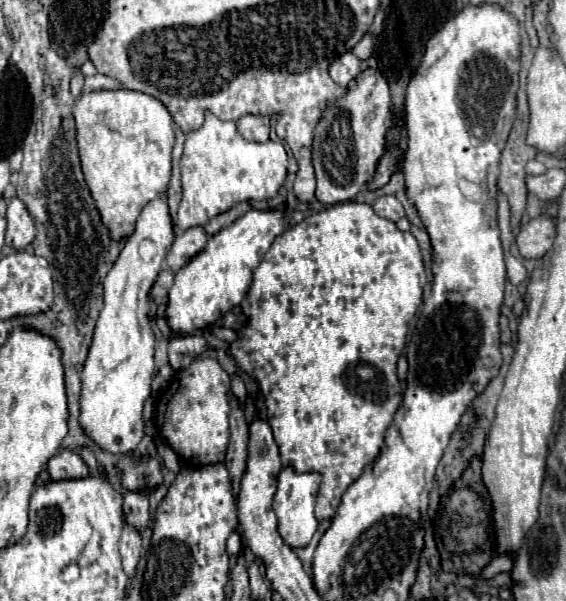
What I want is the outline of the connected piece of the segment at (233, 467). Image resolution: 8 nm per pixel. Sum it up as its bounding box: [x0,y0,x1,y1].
[226,394,248,496]

